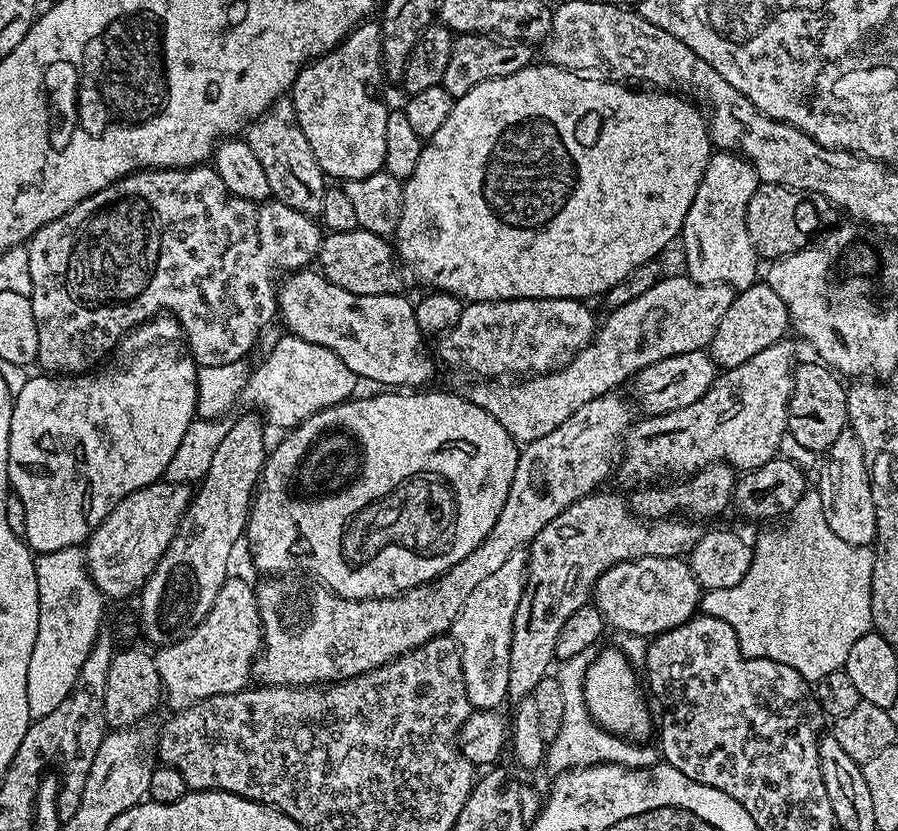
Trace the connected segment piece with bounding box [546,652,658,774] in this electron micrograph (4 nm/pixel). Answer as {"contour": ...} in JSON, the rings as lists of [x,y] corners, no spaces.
{"contour":[[[583,652],[574,658],[563,661],[559,665],[560,672],[555,673],[556,681],[562,686],[562,726],[558,726],[558,738],[554,738],[552,744],[546,748],[546,768],[552,771],[552,774],[562,772],[571,772],[573,768],[590,768],[594,764],[617,764],[623,768],[648,768],[651,764],[657,763],[658,752],[655,747],[644,748],[643,743],[633,742],[631,739],[615,736],[613,732],[608,732],[601,728],[592,715],[588,713],[588,707],[584,701],[584,675],[590,663],[589,653]]]}

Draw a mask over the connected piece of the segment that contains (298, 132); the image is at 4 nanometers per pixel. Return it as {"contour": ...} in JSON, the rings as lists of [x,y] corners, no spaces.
{"contour":[[[291,99],[277,100],[267,112],[247,127],[244,138],[262,164],[275,201],[308,216],[318,216],[322,208],[326,177],[318,166],[306,134],[298,126],[297,112]]]}

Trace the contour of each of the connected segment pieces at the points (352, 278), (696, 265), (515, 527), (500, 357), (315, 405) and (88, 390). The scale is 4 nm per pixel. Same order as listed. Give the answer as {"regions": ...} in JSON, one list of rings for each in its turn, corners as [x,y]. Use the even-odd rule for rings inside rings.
{"regions":[[[[362,226],[349,232],[328,232],[320,242],[318,268],[334,286],[342,286],[350,294],[387,296],[405,291],[405,273],[393,245],[383,235],[367,232]]],[[[732,150],[713,151],[708,160],[706,174],[702,174],[702,182],[698,186],[698,194],[694,194],[694,202],[690,202],[690,210],[686,210],[686,222],[682,233],[684,240],[684,264],[687,275],[699,284],[730,284],[733,289],[749,288],[757,283],[756,262],[758,255],[751,244],[750,233],[746,224],[746,210],[758,185],[756,169],[752,161]]],[[[620,394],[599,396],[586,402],[586,406],[574,410],[574,414],[570,414],[570,418],[566,418],[566,422],[558,426],[558,430],[550,430],[546,438],[538,438],[523,445],[518,466],[514,470],[514,482],[510,482],[510,494],[506,494],[506,502],[502,506],[502,514],[498,514],[498,522],[494,522],[490,534],[473,552],[466,554],[462,562],[442,573],[439,578],[386,600],[347,600],[319,582],[299,584],[296,580],[288,580],[292,578],[261,579],[264,581],[256,588],[256,601],[264,643],[254,665],[255,679],[260,679],[257,681],[264,686],[327,686],[381,668],[383,664],[430,642],[430,638],[445,635],[458,618],[466,598],[474,594],[474,586],[486,582],[486,578],[490,578],[494,570],[506,563],[510,554],[531,544],[542,526],[558,518],[562,510],[584,496],[592,495],[611,472],[613,475],[624,454],[624,437],[634,423],[633,405],[628,405],[622,397],[616,395]]],[[[491,300],[468,302],[453,328],[439,337],[439,359],[452,368],[473,372],[476,378],[527,378],[533,374],[555,372],[575,358],[598,331],[587,303],[578,300]]],[[[291,334],[281,335],[272,352],[263,357],[257,368],[251,369],[243,399],[258,409],[259,415],[269,425],[283,430],[297,428],[315,412],[321,412],[335,404],[342,404],[353,395],[358,377],[334,350],[306,342]],[[272,423],[272,424],[271,424]]],[[[161,314],[148,320],[145,324],[137,325],[131,332],[127,332],[103,366],[97,367],[87,374],[33,375],[26,382],[26,386],[22,386],[22,394],[15,396],[12,401],[8,483],[14,495],[22,498],[22,506],[26,510],[26,534],[23,539],[33,553],[57,552],[63,548],[83,545],[120,499],[126,498],[128,494],[133,494],[136,490],[141,490],[144,486],[150,486],[163,477],[166,466],[170,464],[170,458],[174,458],[174,450],[178,450],[178,445],[182,443],[182,434],[186,434],[186,426],[190,426],[196,416],[197,371],[198,365],[188,350],[184,330],[180,323],[171,314]]]]}

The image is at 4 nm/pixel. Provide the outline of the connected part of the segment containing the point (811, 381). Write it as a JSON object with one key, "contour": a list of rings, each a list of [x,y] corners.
{"contour":[[[797,363],[792,374],[792,393],[788,399],[787,435],[800,448],[808,452],[827,453],[830,446],[849,427],[848,393],[841,377],[823,363]]]}

